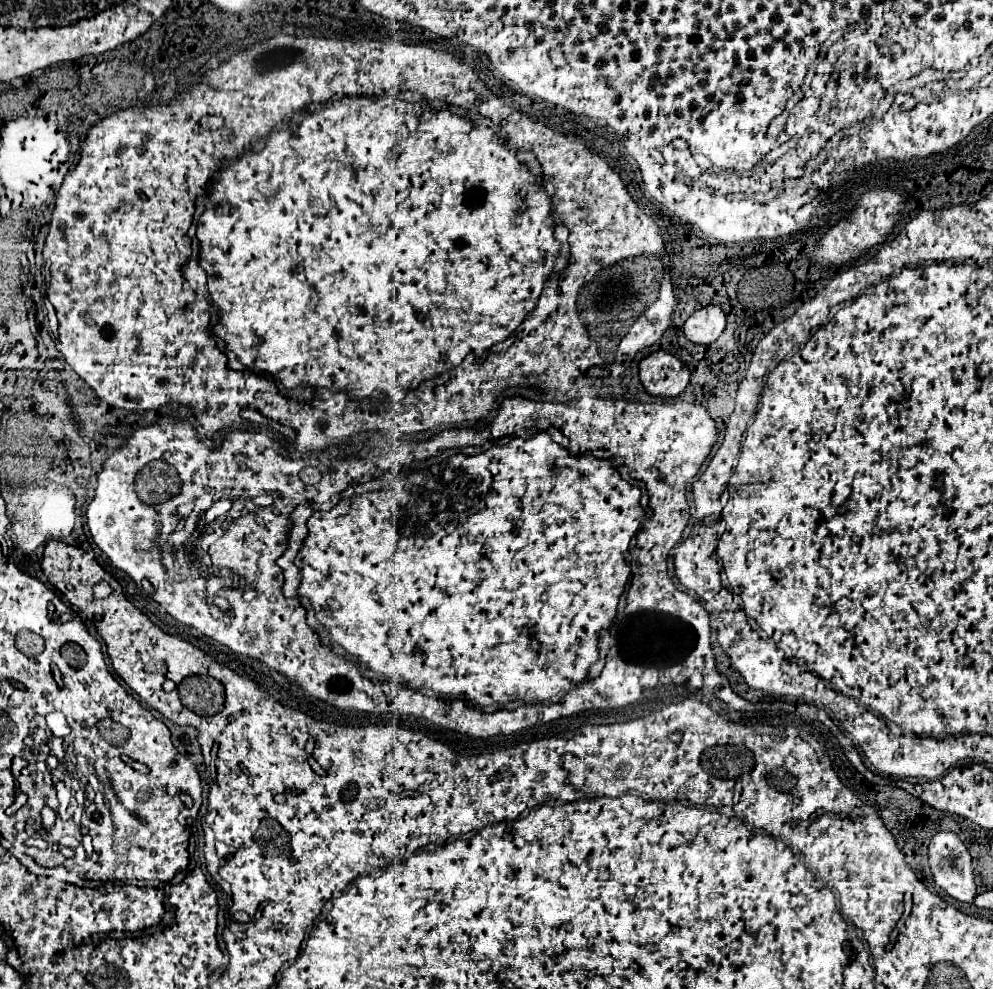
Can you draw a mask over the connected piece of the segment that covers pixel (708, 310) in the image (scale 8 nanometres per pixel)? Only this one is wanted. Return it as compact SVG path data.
M705 306L691 314L683 326L683 334L693 344L713 344L725 330L725 314L719 306Z

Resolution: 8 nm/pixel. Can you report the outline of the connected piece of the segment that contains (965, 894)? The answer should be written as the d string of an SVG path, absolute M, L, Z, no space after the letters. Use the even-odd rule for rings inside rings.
M939 832L929 844L929 866L935 884L959 902L975 898L971 854L953 832Z

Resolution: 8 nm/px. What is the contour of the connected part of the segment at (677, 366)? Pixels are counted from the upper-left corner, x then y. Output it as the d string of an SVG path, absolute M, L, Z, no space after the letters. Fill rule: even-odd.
M659 350L641 360L639 378L651 396L675 398L687 388L691 374L679 358Z

